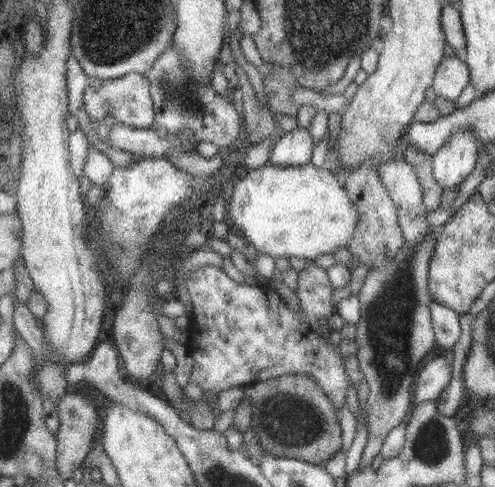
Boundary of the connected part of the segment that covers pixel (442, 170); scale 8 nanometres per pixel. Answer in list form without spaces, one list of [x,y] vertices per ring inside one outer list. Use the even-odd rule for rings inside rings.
[[[455,132],[432,154],[432,175],[441,190],[453,188],[473,170],[479,142],[471,132]]]

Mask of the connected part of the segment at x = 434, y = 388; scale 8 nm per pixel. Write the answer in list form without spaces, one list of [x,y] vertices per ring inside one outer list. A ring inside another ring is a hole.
[[[441,356],[431,358],[419,369],[415,390],[413,390],[414,406],[427,400],[435,400],[441,390],[447,386],[451,378],[451,365]]]

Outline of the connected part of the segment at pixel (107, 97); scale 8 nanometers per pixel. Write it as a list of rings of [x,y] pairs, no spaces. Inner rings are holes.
[[[137,73],[127,74],[117,79],[103,80],[101,86],[87,84],[82,94],[84,112],[95,124],[105,116],[111,116],[115,124],[140,129],[153,127],[153,108],[150,98],[147,78]]]

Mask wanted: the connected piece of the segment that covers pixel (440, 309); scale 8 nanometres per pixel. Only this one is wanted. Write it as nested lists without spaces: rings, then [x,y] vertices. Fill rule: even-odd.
[[[435,302],[429,304],[429,312],[435,345],[451,349],[461,334],[458,313]]]

